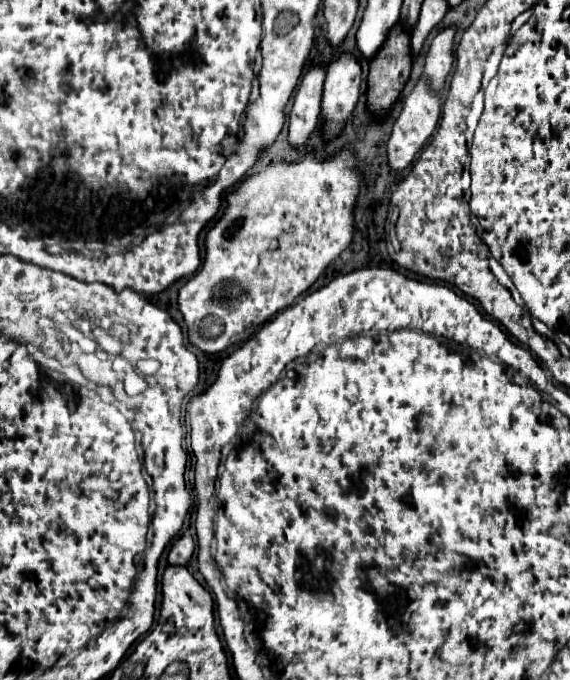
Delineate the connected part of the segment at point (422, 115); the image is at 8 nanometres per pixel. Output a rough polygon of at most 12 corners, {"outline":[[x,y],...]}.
{"outline":[[420,79],[388,141],[388,165],[402,171],[434,133],[440,97]]}

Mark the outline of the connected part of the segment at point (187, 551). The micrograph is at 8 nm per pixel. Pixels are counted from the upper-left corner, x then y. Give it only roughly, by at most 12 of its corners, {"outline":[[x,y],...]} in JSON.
{"outline":[[190,535],[174,541],[168,563],[188,565],[194,553],[194,541]]}

